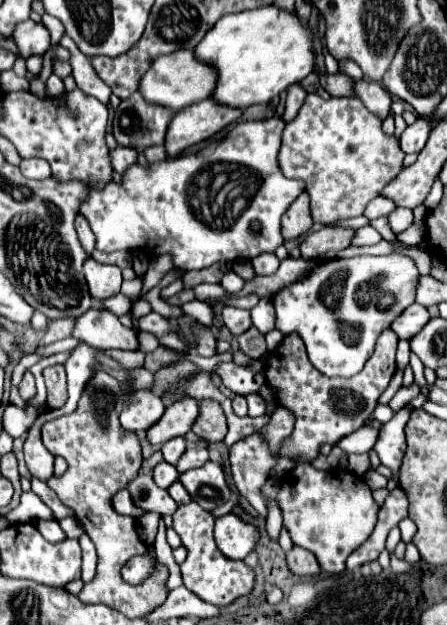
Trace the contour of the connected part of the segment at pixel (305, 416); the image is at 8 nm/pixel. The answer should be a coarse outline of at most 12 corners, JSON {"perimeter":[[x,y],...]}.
{"perimeter":[[388,328],[362,372],[326,376],[288,334],[266,382],[296,416],[278,454],[310,464],[360,428],[396,372]]}

